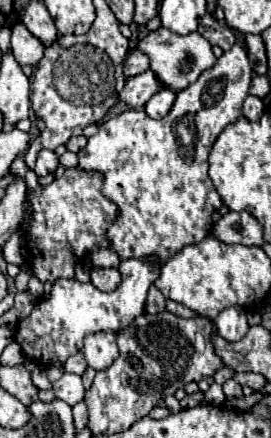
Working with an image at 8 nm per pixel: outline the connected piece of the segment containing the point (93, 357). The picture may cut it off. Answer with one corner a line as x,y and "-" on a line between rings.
90,333
84,337
84,355
90,367
96,371
106,369
112,365
112,361
118,357
118,347
116,347
116,335
114,333

